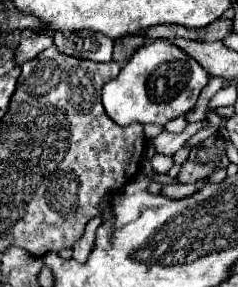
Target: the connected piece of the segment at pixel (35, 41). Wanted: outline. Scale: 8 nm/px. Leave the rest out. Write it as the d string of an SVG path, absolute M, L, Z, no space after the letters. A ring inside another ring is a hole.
M24 29L22 37L20 37L16 61L22 65L22 63L34 59L40 51L44 51L50 45L52 45L52 35L50 33L36 33L32 29Z

